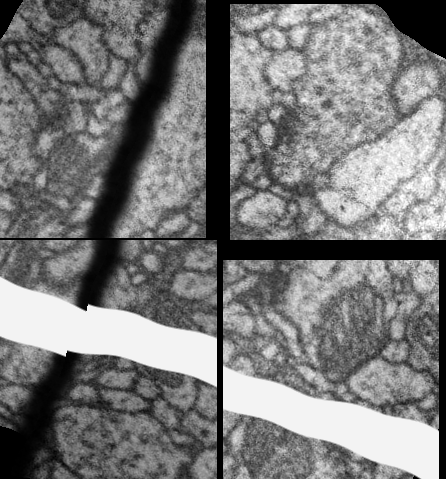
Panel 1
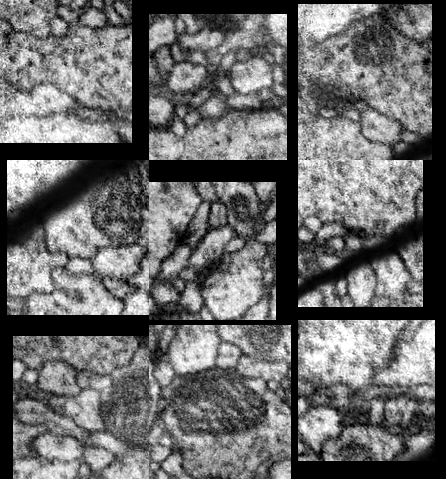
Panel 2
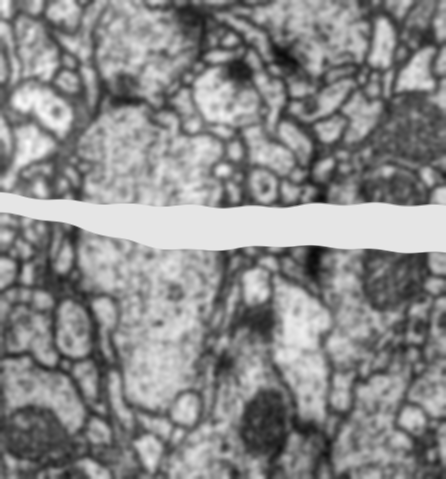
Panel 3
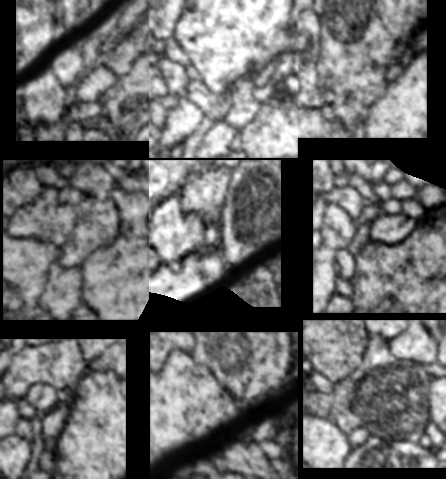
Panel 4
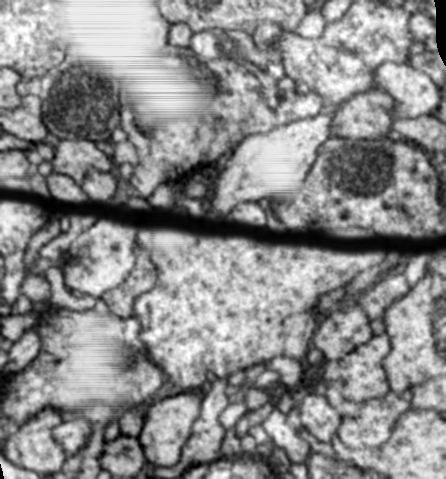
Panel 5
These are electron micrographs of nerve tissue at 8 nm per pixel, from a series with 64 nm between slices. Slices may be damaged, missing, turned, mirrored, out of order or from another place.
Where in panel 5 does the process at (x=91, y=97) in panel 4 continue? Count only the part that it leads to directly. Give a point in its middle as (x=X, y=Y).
(x=415, y=268)

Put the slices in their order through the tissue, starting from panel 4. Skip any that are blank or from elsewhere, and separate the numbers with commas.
4, 5, 3, 2, 1

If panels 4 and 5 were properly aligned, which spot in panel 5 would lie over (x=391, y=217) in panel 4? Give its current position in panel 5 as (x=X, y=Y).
(x=18, y=339)

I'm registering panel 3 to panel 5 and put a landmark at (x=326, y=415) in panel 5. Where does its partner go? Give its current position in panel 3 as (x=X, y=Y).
(x=3, y=281)

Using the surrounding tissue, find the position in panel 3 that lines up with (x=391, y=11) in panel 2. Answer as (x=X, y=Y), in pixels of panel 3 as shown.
(x=294, y=444)

